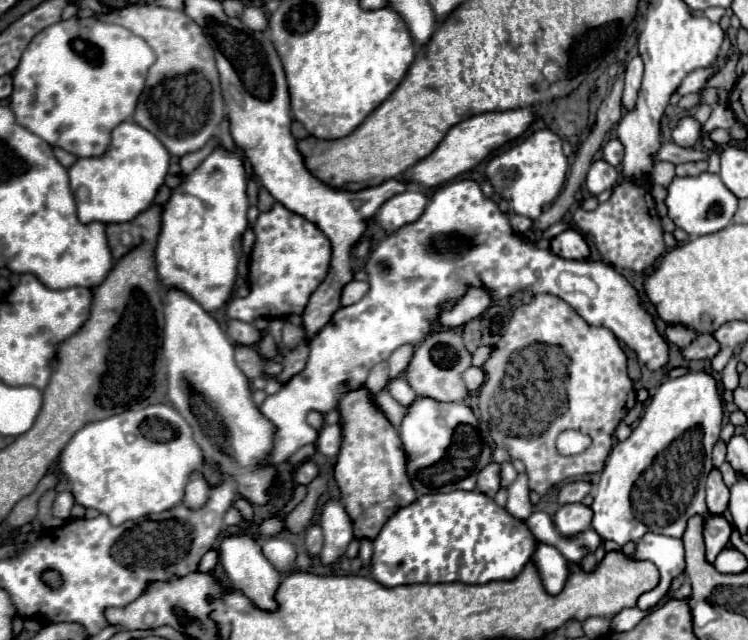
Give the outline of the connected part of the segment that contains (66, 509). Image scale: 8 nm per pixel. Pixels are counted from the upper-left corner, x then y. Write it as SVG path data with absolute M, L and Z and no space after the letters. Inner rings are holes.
M61 492L53 502L53 516L61 520L69 520L71 508L73 508L73 496L69 496L69 492Z

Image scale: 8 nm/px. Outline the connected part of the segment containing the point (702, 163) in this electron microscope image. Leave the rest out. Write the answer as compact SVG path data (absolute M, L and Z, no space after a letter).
M699 160L699 162L677 164L675 174L677 174L677 176L695 176L697 172L705 172L705 170L707 170L707 160Z

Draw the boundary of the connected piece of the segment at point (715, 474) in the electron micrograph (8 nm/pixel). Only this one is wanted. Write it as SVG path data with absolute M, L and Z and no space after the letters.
M711 470L707 478L707 510L713 516L723 516L729 506L729 488L723 484L719 470Z

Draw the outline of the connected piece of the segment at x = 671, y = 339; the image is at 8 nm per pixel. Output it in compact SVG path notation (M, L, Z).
M667 326L665 328L665 338L669 344L675 344L679 348L683 348L685 344L689 344L693 340L695 332L691 328L685 328L685 326Z

